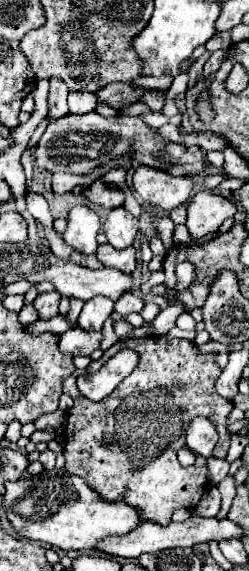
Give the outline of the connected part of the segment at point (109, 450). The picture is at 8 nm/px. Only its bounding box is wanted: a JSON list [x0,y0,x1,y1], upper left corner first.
[63,338,233,524]

